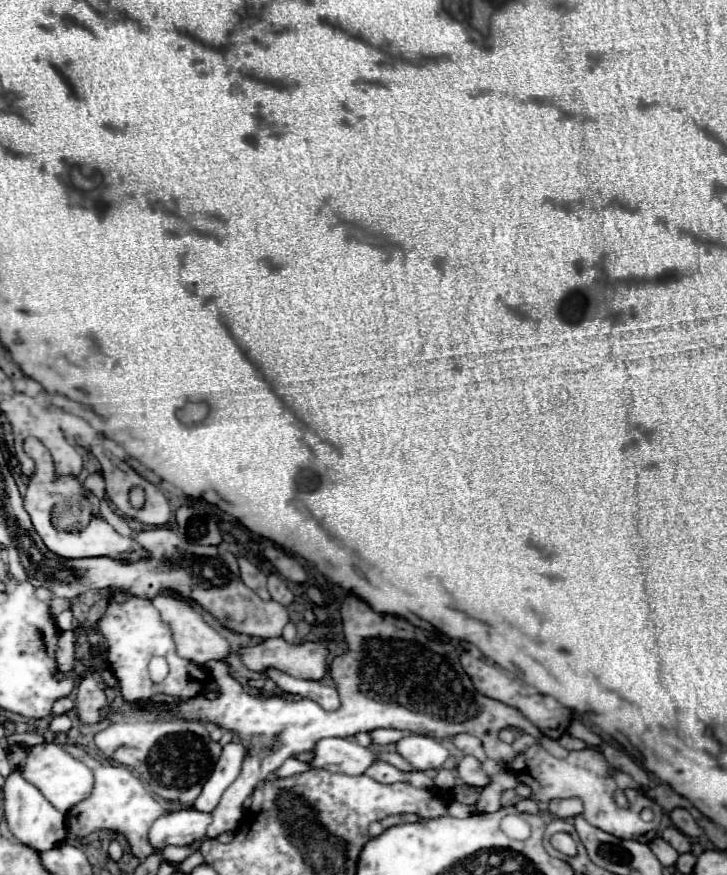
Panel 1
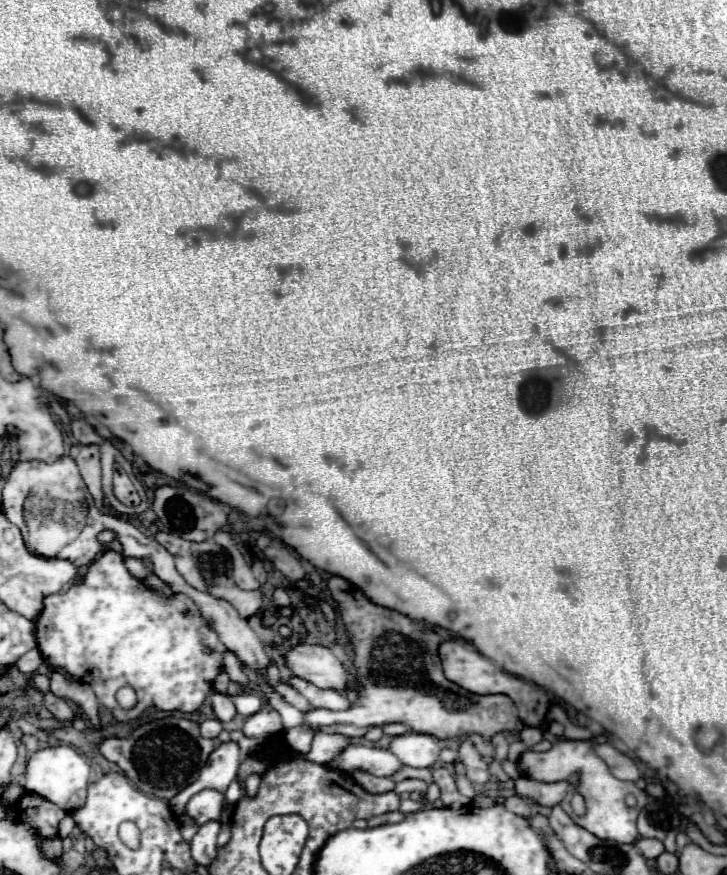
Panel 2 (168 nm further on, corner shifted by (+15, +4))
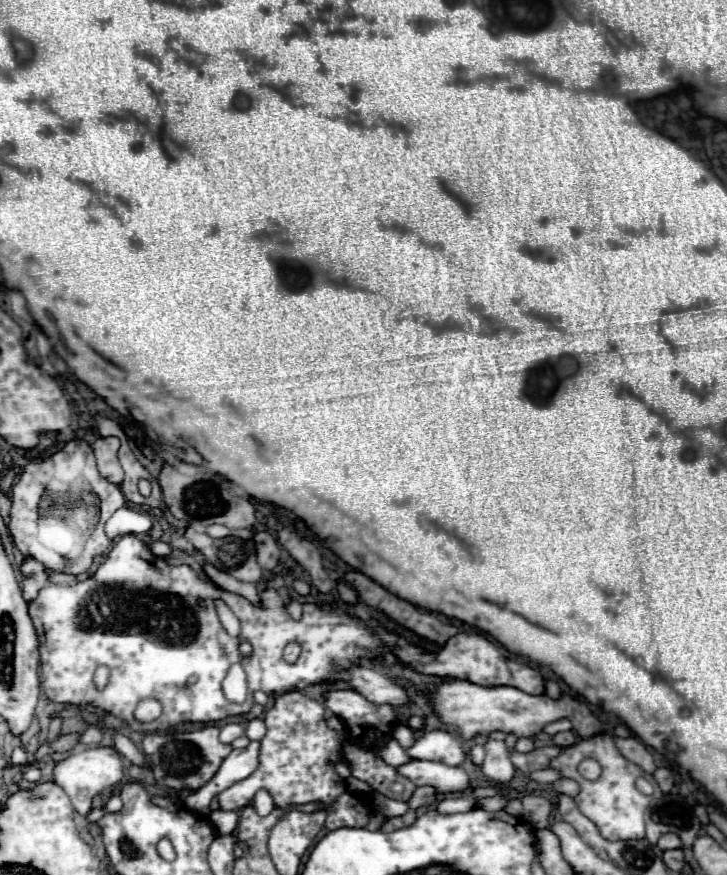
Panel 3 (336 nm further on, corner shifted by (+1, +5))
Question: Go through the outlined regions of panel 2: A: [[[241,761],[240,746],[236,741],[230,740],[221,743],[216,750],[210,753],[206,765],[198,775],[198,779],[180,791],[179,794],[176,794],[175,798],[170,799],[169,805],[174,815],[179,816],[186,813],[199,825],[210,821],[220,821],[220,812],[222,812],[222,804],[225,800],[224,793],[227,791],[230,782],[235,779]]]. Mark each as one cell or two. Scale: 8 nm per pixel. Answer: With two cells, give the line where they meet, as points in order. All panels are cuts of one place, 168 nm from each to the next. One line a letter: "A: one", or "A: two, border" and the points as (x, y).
A: two, border (223, 793), (212, 788), (201, 789), (187, 802), (183, 810), (184, 812)

